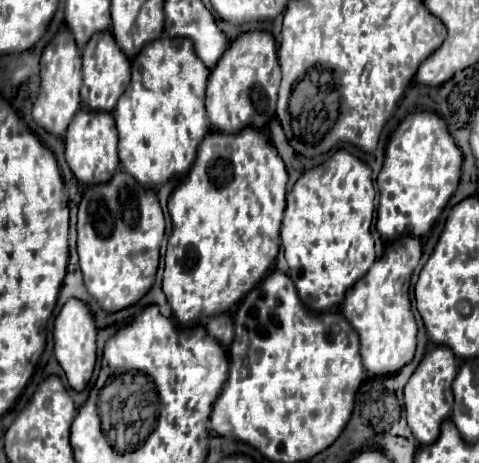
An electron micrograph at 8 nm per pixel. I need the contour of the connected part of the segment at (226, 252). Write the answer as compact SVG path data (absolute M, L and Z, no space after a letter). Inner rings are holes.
M244 128L238 134L212 132L204 138L192 170L186 178L182 178L168 200L172 234L166 248L162 290L180 324L196 324L200 318L228 312L274 268L280 252L280 224L286 206L286 182L288 174L284 162L262 132Z

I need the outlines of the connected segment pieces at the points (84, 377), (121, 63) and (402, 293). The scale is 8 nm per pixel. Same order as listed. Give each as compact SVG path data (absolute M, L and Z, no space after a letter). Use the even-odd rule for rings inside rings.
M76 298L68 300L54 320L54 356L62 366L70 388L82 392L88 386L96 364L96 326L88 308Z
M110 32L94 34L92 40L86 44L86 48L82 52L82 72L84 72L84 82L82 82L82 90L80 90L82 104L90 112L114 112L120 94L126 90L126 86L130 82L130 60L116 46Z
M402 238L394 242L382 260L376 260L368 274L346 292L342 314L360 336L360 352L364 368L370 376L396 374L416 352L416 320L410 310L410 278L422 256L416 238Z

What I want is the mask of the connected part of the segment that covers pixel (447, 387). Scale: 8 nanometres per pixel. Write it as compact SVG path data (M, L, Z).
M432 346L422 362L418 364L416 372L412 374L410 382L404 388L404 402L406 402L406 418L408 418L408 426L412 428L414 438L422 444L428 446L432 442L436 442L436 438L440 436L440 426L444 420L450 418L452 412L452 380L458 372L458 360L452 354L452 350L444 348L444 346Z

